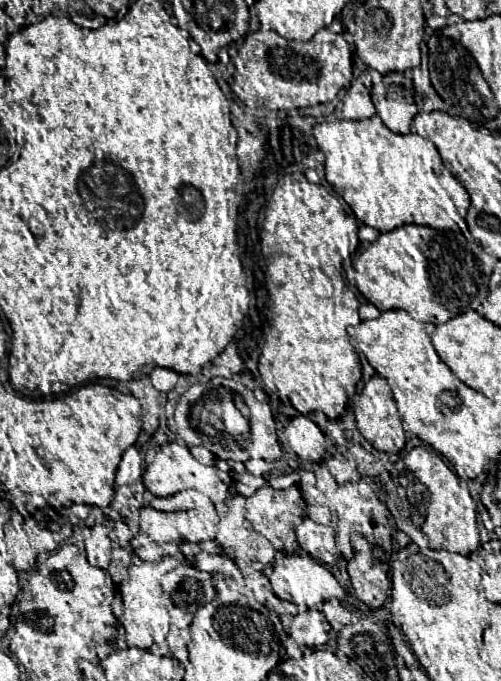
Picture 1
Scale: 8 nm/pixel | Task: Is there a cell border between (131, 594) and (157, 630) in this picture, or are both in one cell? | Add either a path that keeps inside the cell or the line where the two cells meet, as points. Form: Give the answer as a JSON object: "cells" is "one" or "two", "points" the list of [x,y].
{"cells":"one","points":[[146,602]]}

